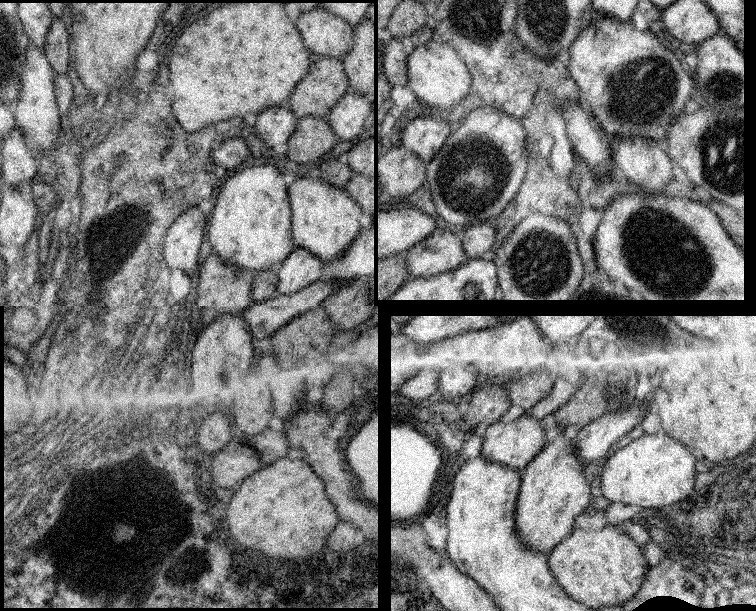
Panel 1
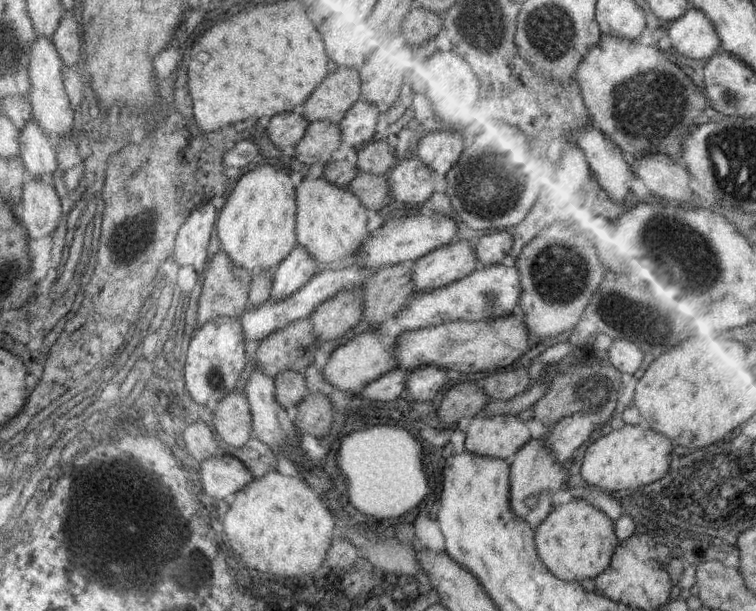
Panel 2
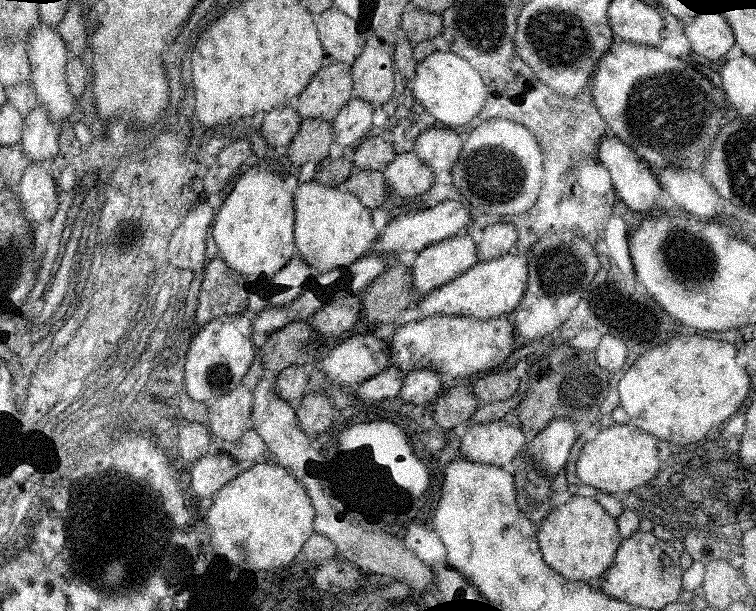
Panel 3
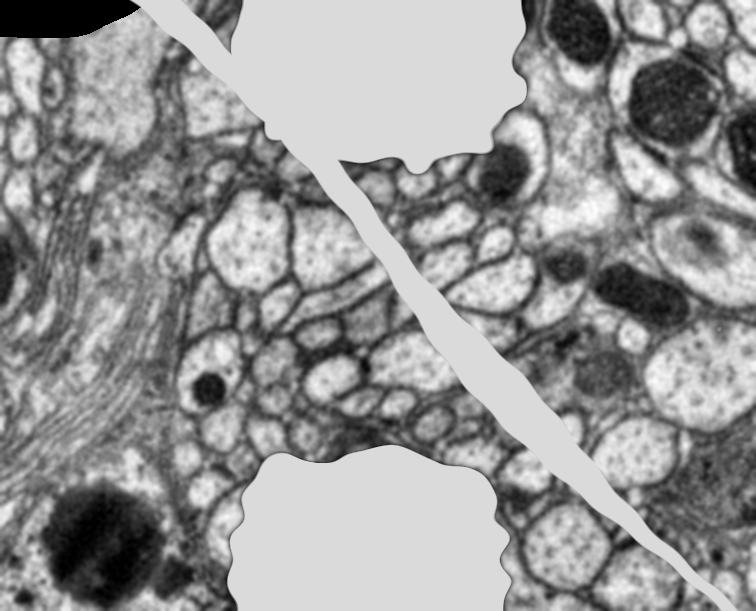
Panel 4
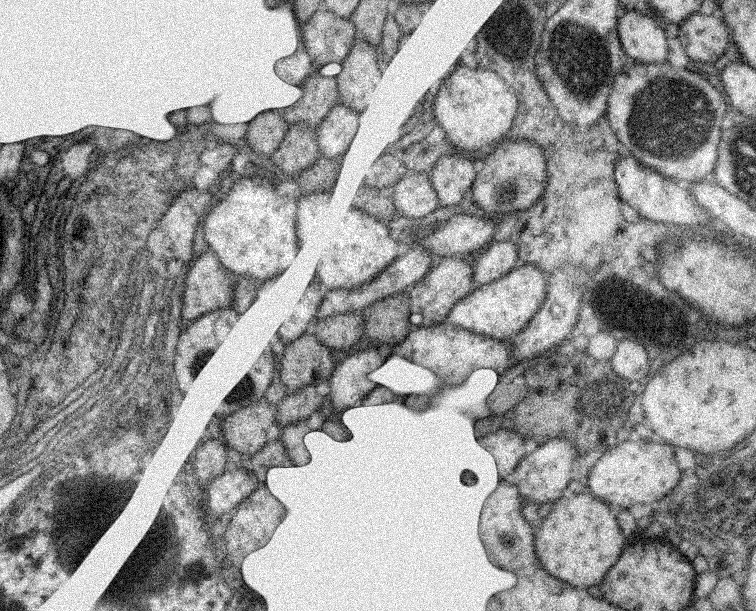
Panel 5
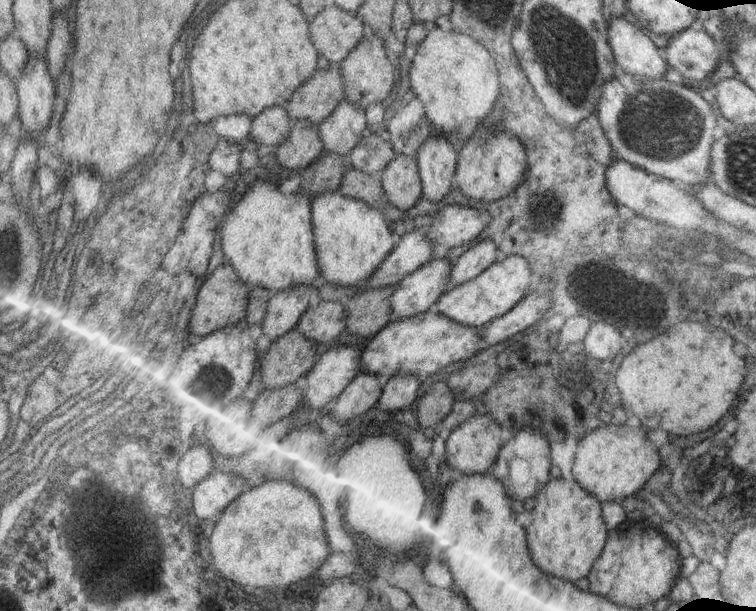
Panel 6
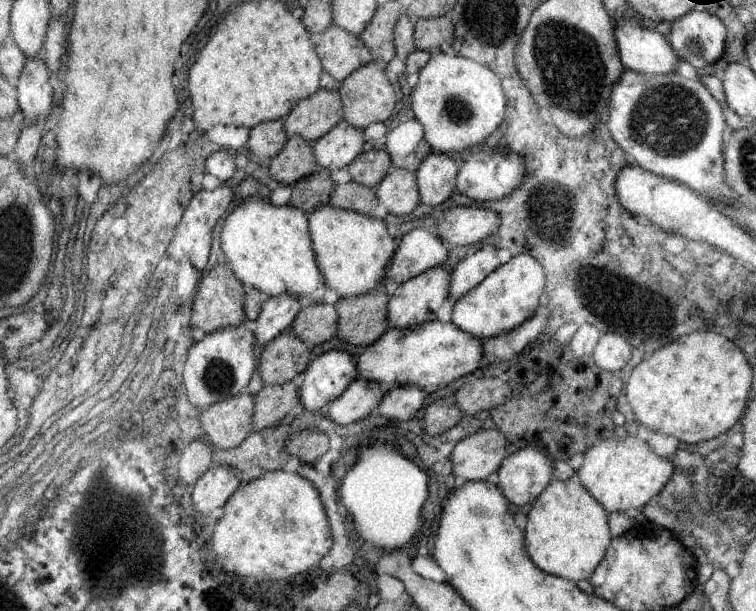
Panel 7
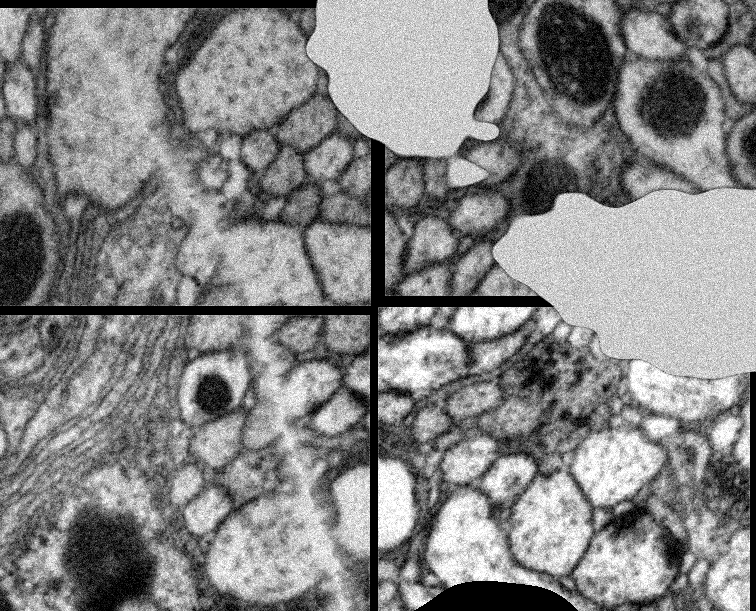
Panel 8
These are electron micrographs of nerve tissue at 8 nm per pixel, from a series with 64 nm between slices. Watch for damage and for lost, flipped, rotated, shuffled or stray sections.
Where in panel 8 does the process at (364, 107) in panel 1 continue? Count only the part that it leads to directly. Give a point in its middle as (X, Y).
(329, 161)

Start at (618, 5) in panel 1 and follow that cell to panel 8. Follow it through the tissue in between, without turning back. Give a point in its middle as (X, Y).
(648, 35)

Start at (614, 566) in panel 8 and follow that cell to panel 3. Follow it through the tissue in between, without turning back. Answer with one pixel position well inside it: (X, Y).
(646, 571)

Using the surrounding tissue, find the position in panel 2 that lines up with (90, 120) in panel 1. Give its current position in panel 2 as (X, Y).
(107, 122)

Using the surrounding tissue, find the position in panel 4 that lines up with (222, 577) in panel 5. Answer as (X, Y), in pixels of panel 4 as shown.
(202, 577)

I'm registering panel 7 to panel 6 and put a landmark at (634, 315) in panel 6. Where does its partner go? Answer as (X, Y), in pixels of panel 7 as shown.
(644, 324)

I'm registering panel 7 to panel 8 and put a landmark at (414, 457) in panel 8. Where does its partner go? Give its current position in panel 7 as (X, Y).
(422, 455)

